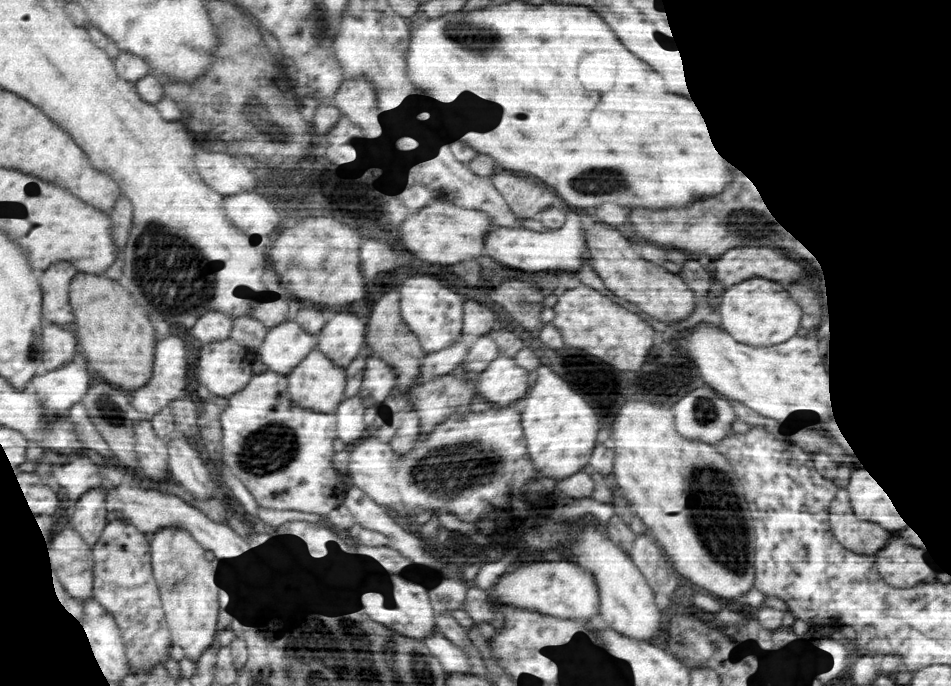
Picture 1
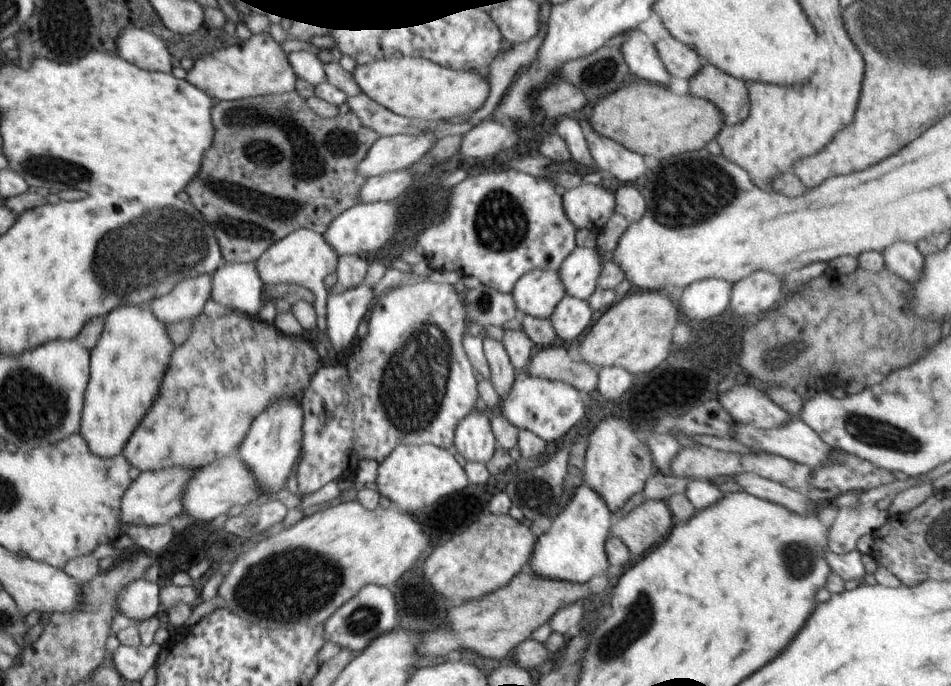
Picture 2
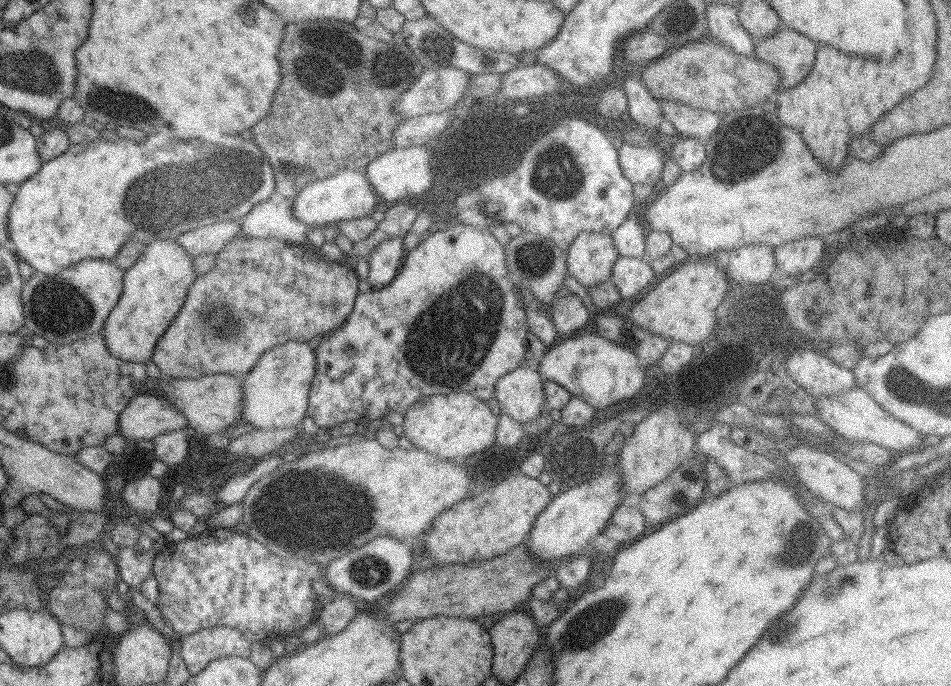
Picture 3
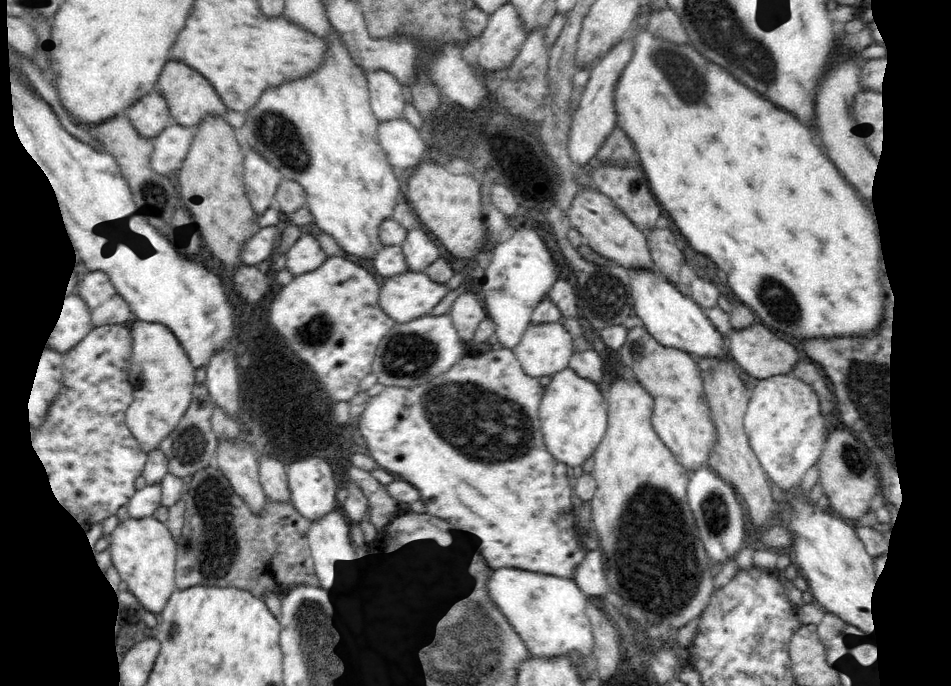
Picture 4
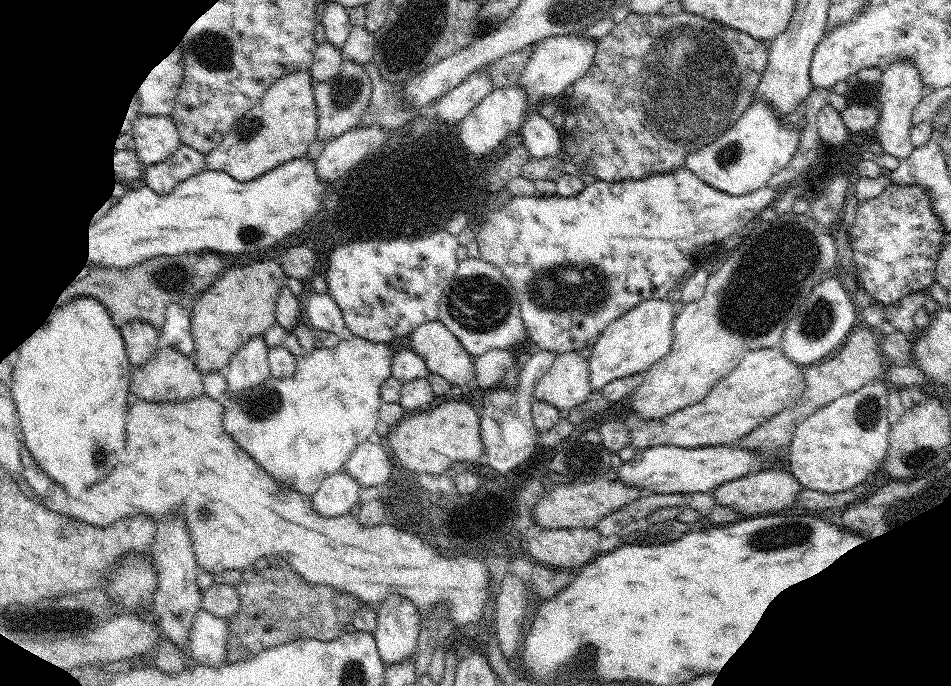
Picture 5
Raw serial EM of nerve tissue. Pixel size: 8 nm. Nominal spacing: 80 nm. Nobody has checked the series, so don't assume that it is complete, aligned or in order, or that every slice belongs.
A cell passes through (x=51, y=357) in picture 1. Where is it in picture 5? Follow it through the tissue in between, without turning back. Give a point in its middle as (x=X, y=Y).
(x=141, y=339)

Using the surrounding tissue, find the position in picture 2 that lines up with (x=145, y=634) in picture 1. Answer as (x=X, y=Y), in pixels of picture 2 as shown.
(x=383, y=35)

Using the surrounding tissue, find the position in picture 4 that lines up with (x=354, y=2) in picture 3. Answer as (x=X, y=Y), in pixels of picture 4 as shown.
(x=157, y=532)

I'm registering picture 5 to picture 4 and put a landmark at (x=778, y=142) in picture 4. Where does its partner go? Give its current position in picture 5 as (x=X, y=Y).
(x=675, y=661)

